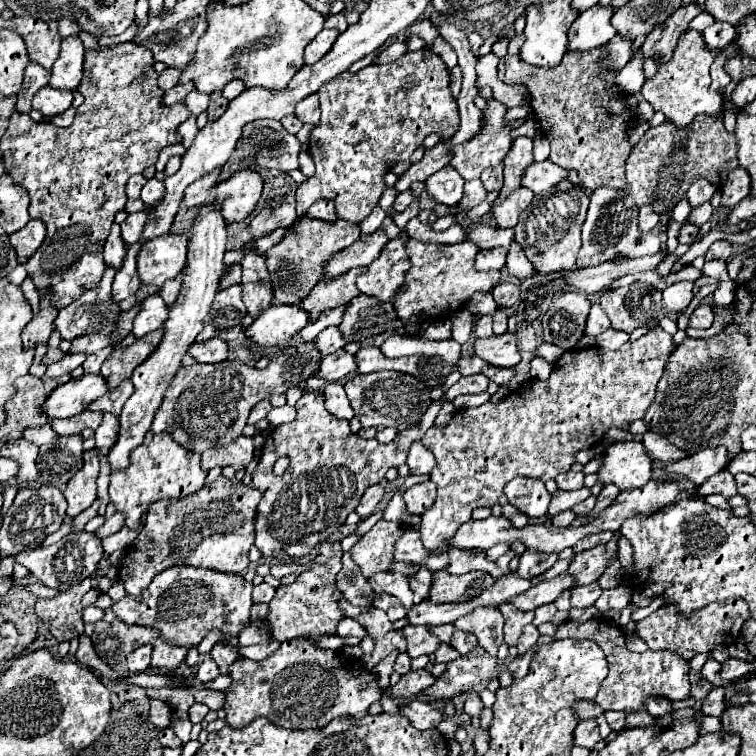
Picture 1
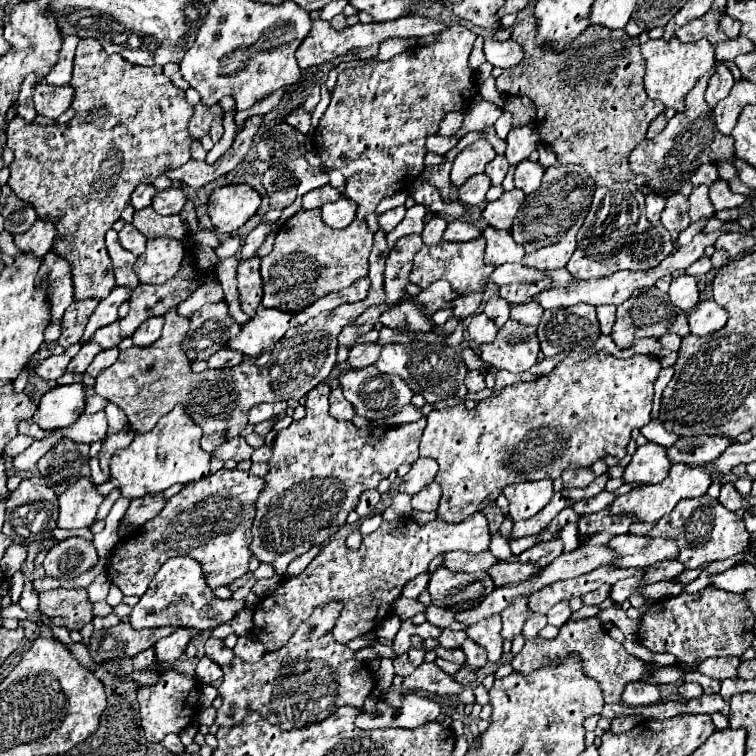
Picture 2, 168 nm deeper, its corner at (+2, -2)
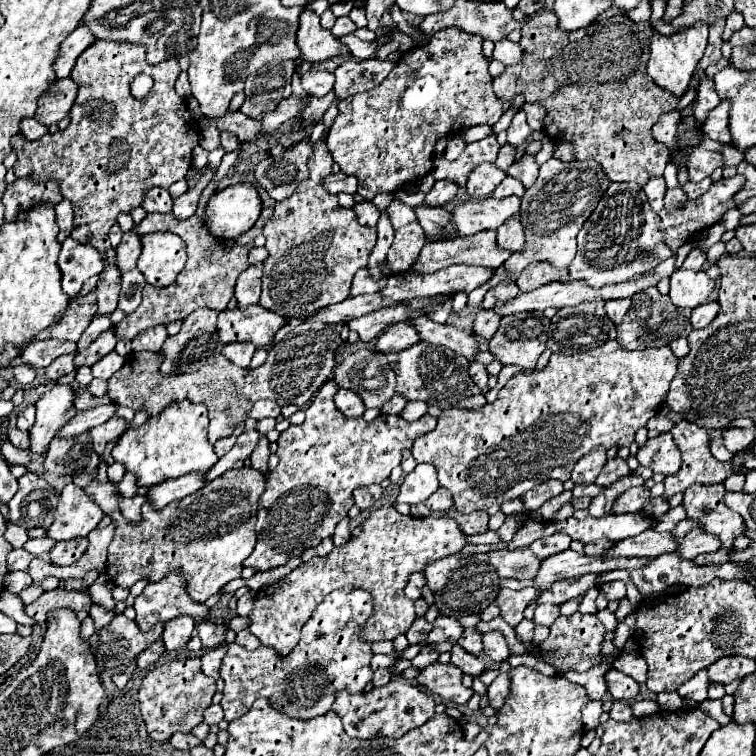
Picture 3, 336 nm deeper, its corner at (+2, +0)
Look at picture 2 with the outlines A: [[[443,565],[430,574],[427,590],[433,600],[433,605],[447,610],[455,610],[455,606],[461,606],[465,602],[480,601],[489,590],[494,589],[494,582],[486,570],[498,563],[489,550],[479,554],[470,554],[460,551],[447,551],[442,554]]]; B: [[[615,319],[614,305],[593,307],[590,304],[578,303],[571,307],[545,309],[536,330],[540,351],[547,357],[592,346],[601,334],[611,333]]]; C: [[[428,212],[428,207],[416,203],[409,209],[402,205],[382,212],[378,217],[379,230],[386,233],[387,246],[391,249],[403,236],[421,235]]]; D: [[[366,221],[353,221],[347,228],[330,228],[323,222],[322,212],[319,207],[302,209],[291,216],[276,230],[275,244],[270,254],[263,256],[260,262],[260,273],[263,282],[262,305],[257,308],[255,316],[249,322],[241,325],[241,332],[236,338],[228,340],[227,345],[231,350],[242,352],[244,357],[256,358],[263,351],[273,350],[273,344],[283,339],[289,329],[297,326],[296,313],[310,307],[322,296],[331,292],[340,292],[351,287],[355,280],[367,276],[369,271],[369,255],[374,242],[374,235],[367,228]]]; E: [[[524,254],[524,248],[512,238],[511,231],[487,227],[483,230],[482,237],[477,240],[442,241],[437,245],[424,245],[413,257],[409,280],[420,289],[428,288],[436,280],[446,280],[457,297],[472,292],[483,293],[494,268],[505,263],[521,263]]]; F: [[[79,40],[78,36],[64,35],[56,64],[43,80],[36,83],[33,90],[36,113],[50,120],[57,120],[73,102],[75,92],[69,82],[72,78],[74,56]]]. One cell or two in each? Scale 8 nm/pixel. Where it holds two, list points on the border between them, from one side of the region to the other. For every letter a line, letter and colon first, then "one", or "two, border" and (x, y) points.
A: two, border (442, 566), (444, 565), (451, 571), (485, 571)
B: two, border (596, 307), (595, 315), (600, 334)
C: two, border (406, 209), (403, 217), (394, 228), (386, 233)
D: two, border (262, 306), (279, 310), (295, 313)
E: two, border (482, 236), (485, 241), (483, 259), (494, 267)
F: two, border (42, 80), (52, 85), (68, 85)

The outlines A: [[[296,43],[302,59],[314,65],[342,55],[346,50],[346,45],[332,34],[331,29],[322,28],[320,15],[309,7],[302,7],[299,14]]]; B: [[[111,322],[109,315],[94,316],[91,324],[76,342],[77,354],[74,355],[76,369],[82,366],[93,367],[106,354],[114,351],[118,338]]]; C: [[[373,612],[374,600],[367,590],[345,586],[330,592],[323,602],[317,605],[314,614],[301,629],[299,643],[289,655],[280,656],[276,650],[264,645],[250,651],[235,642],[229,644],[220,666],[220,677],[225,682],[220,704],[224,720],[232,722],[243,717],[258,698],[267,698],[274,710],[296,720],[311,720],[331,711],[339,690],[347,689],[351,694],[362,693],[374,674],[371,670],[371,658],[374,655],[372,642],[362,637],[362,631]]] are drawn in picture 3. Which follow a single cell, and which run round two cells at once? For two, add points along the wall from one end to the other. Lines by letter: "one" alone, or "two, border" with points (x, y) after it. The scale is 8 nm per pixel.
A: one
B: two, border (112, 326), (105, 329), (87, 347), (77, 353)
C: one

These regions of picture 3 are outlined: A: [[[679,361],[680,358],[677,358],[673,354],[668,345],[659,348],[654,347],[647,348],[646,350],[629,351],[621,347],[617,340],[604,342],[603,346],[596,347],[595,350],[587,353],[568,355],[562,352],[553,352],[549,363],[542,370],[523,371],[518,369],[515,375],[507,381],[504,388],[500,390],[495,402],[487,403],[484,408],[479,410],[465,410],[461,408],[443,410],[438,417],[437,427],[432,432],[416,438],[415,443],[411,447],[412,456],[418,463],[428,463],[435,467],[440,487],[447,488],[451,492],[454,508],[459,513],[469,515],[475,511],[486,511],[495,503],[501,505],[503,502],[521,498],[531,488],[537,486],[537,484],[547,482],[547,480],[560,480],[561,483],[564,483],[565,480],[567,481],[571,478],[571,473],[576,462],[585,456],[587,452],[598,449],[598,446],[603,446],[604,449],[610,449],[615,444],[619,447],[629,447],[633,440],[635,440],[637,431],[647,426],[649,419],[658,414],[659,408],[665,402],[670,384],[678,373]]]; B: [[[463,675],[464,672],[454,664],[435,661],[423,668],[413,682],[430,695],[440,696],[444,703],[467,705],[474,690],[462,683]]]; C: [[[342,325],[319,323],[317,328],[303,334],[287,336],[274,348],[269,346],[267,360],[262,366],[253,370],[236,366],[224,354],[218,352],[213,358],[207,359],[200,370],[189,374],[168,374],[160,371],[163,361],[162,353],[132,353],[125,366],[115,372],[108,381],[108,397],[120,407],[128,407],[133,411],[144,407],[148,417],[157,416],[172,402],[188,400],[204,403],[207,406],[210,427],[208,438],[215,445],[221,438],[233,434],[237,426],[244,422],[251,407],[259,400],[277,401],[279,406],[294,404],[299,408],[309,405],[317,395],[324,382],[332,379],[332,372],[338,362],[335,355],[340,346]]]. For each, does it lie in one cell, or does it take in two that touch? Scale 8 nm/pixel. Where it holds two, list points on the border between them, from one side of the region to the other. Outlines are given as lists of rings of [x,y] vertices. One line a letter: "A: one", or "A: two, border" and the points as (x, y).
A: one
B: one
C: one

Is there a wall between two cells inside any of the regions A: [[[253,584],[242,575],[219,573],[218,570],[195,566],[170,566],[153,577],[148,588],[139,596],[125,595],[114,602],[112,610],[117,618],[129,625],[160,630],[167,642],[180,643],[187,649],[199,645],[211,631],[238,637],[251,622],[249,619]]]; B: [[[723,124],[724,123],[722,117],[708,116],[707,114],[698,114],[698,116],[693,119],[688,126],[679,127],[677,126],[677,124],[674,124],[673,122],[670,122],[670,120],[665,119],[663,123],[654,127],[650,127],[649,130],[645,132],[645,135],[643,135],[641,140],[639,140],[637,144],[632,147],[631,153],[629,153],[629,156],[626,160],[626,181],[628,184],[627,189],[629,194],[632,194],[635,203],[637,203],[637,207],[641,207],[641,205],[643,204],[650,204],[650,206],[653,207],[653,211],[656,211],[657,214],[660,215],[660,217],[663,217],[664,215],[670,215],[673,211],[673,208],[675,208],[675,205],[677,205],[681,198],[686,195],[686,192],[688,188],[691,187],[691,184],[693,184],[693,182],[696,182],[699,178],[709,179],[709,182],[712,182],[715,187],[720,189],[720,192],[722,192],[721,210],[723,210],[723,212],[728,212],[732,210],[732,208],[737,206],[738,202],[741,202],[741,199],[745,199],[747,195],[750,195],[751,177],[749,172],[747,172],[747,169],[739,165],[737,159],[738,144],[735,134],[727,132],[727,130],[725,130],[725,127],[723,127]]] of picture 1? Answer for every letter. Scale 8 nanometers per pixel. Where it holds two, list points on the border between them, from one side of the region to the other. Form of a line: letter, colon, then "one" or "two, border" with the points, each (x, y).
A: one
B: two, border (738, 165), (728, 174), (725, 178), (725, 183), (720, 189)

